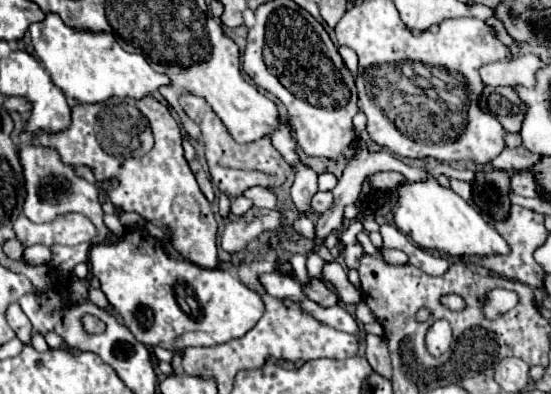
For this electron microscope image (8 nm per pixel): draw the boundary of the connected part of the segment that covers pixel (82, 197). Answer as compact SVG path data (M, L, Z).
M27 144L17 150L21 166L23 166L23 176L25 176L25 202L23 202L23 214L31 222L51 222L59 214L69 214L69 212L79 212L87 216L95 228L97 236L93 244L101 244L109 236L109 228L103 224L103 210L99 202L99 192L95 184L87 182L85 178L75 174L75 168L69 168L67 164L61 164L61 156L57 156L55 148L45 148L41 144Z

